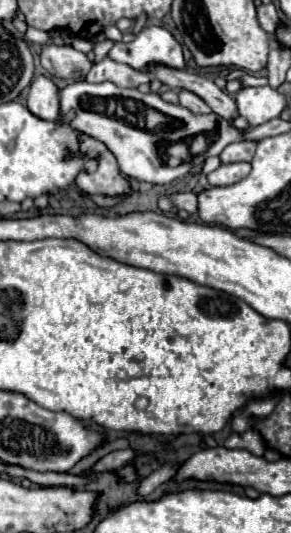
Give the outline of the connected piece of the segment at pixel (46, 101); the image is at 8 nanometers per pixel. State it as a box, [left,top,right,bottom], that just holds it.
[27,77,59,121]

